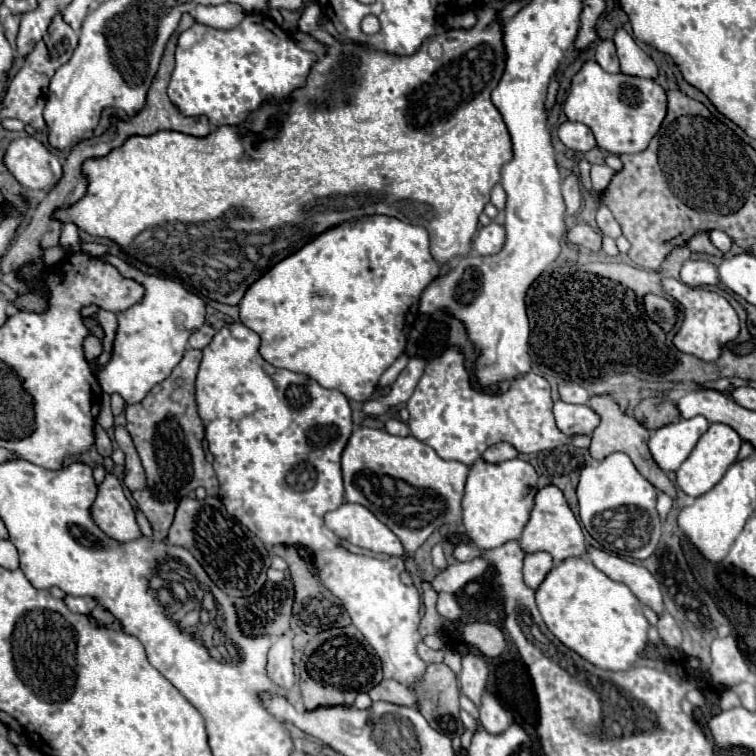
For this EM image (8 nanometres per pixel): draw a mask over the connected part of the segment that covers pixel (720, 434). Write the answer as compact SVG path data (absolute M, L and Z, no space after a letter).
M713 423L707 429L707 433L701 437L701 441L695 445L689 459L679 467L677 487L691 497L705 495L709 489L713 489L713 485L717 485L717 481L721 481L721 477L727 473L727 469L735 463L739 449L741 449L741 437L731 427L723 425L723 423Z

